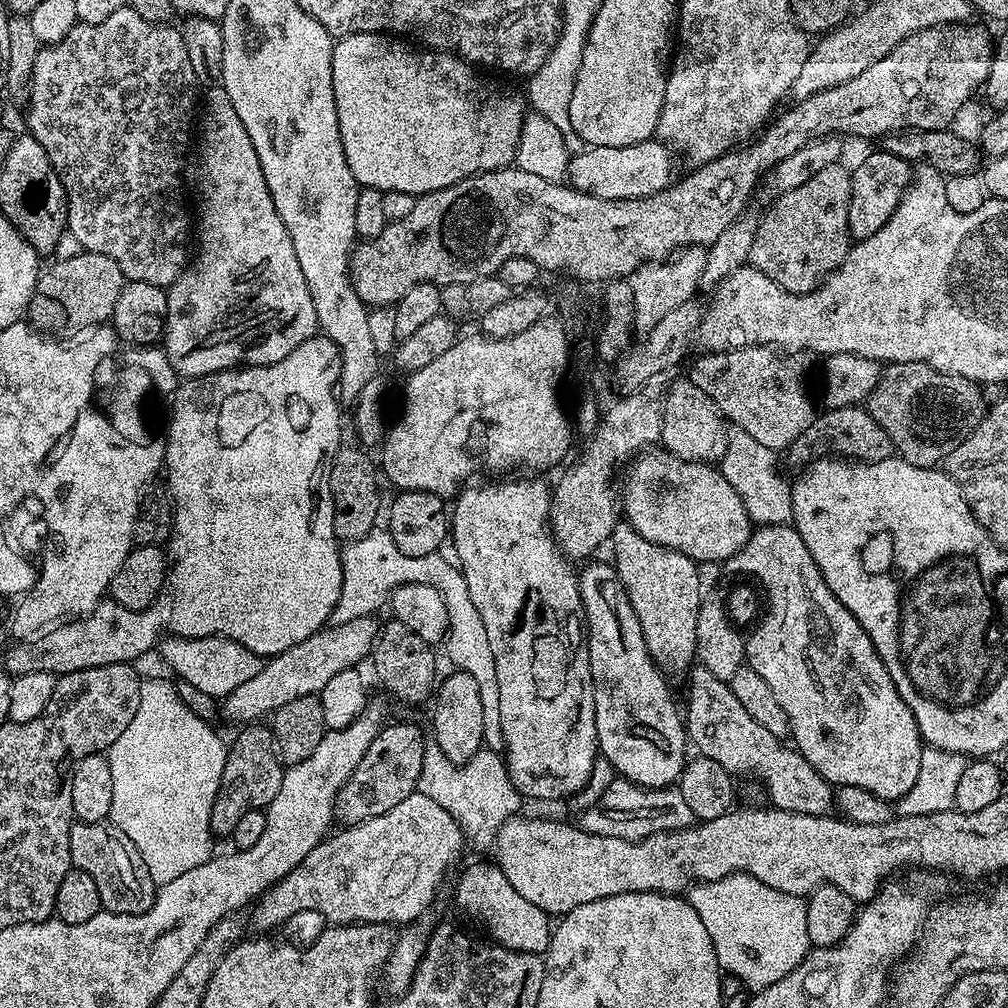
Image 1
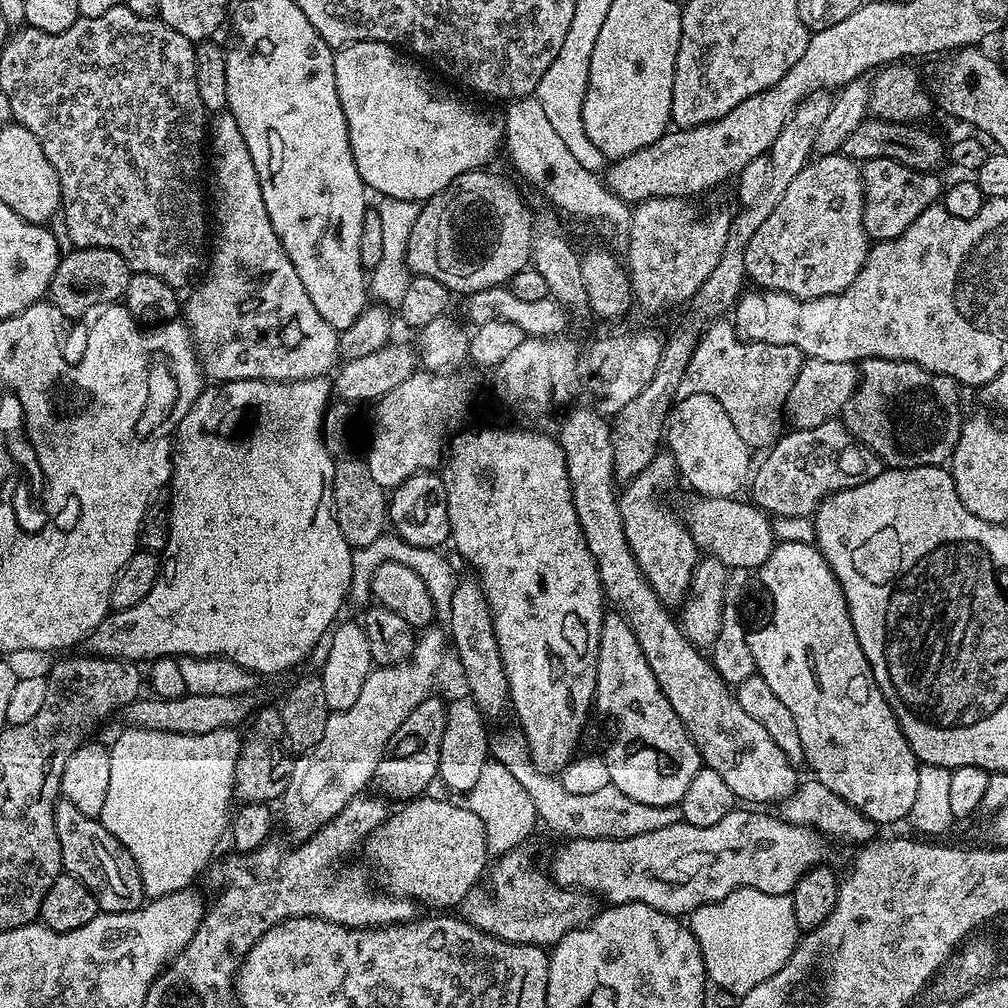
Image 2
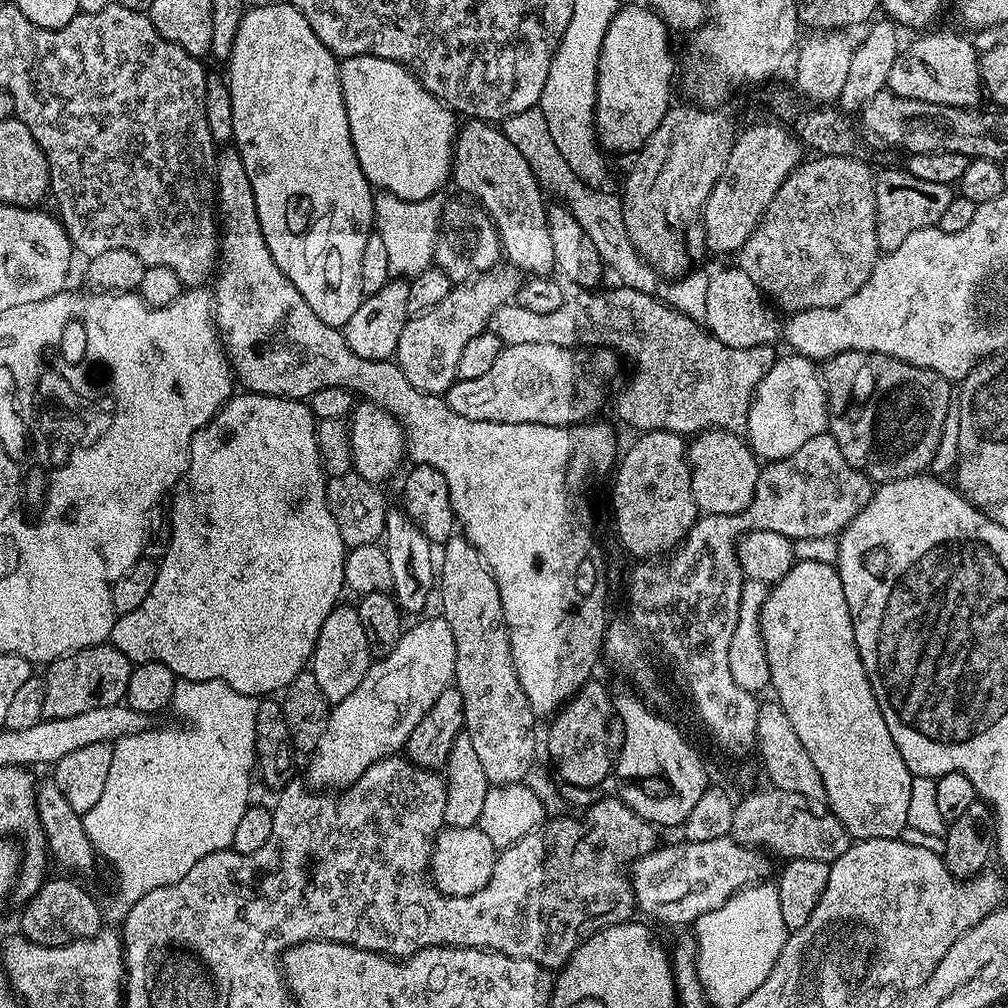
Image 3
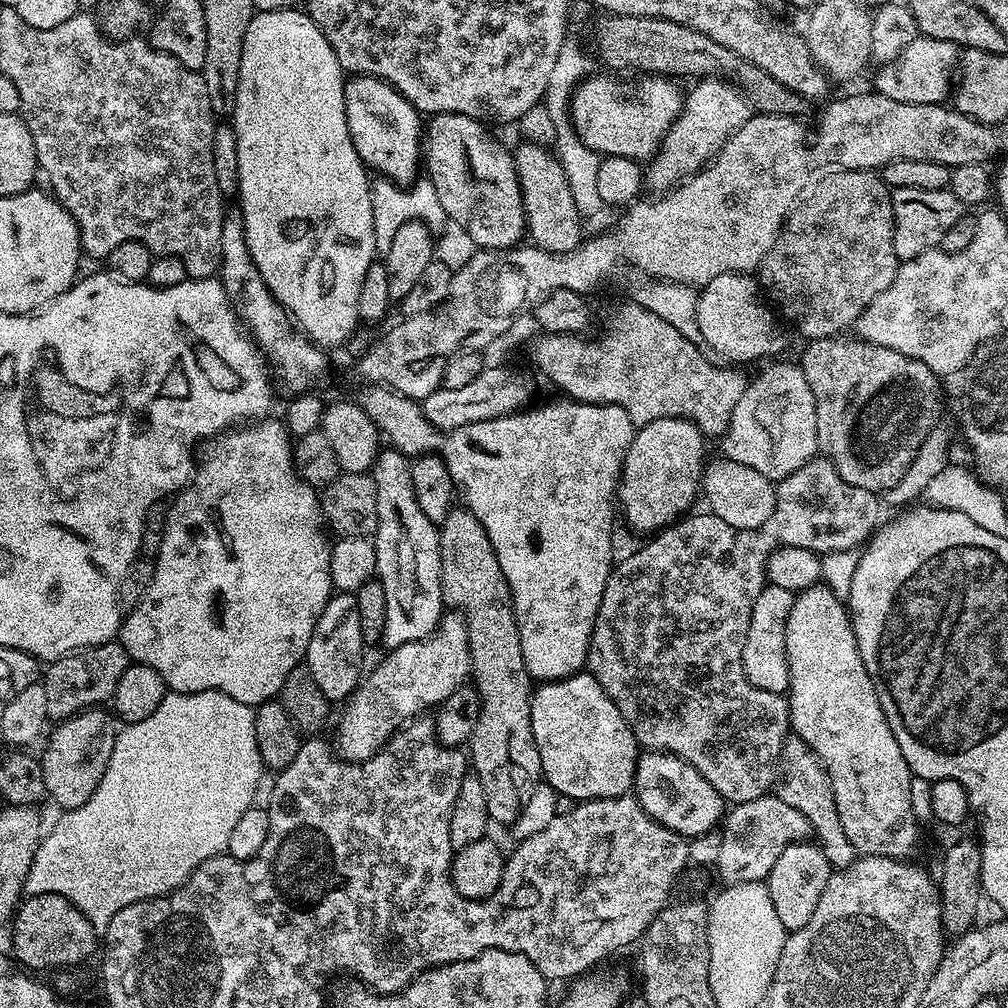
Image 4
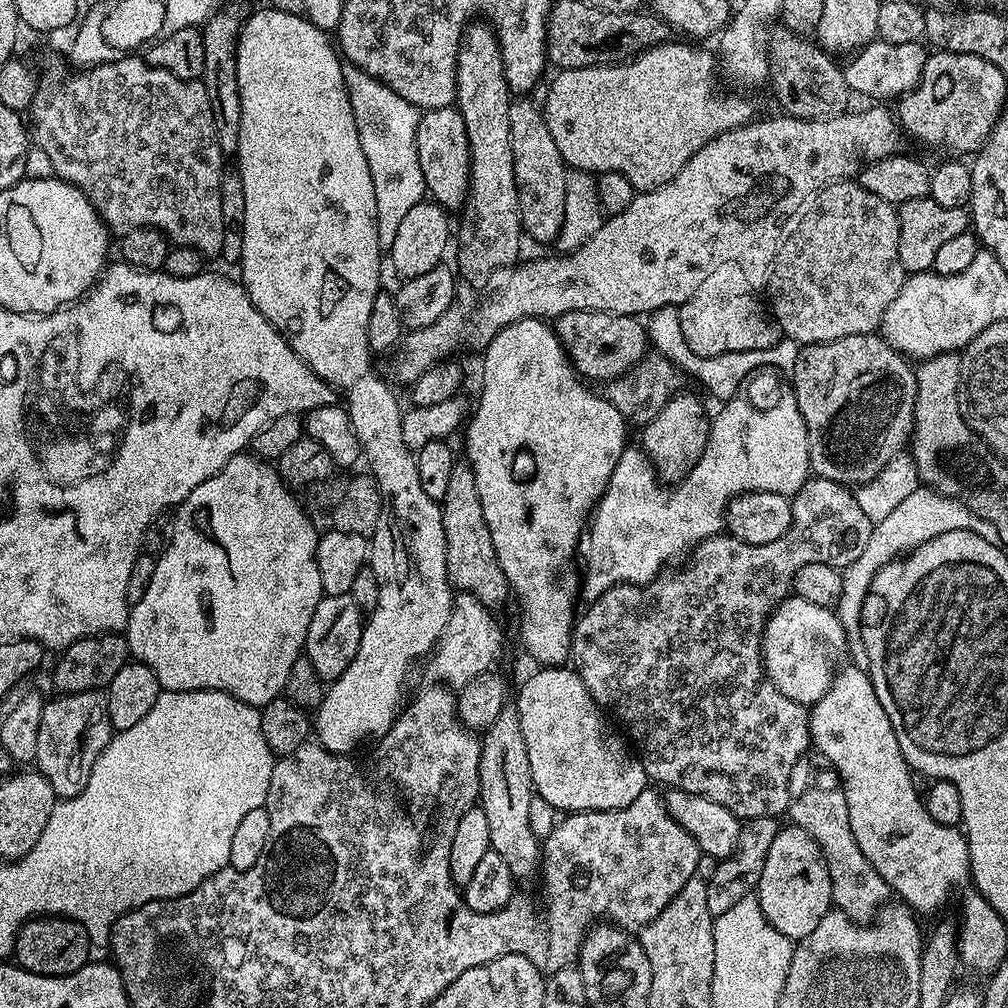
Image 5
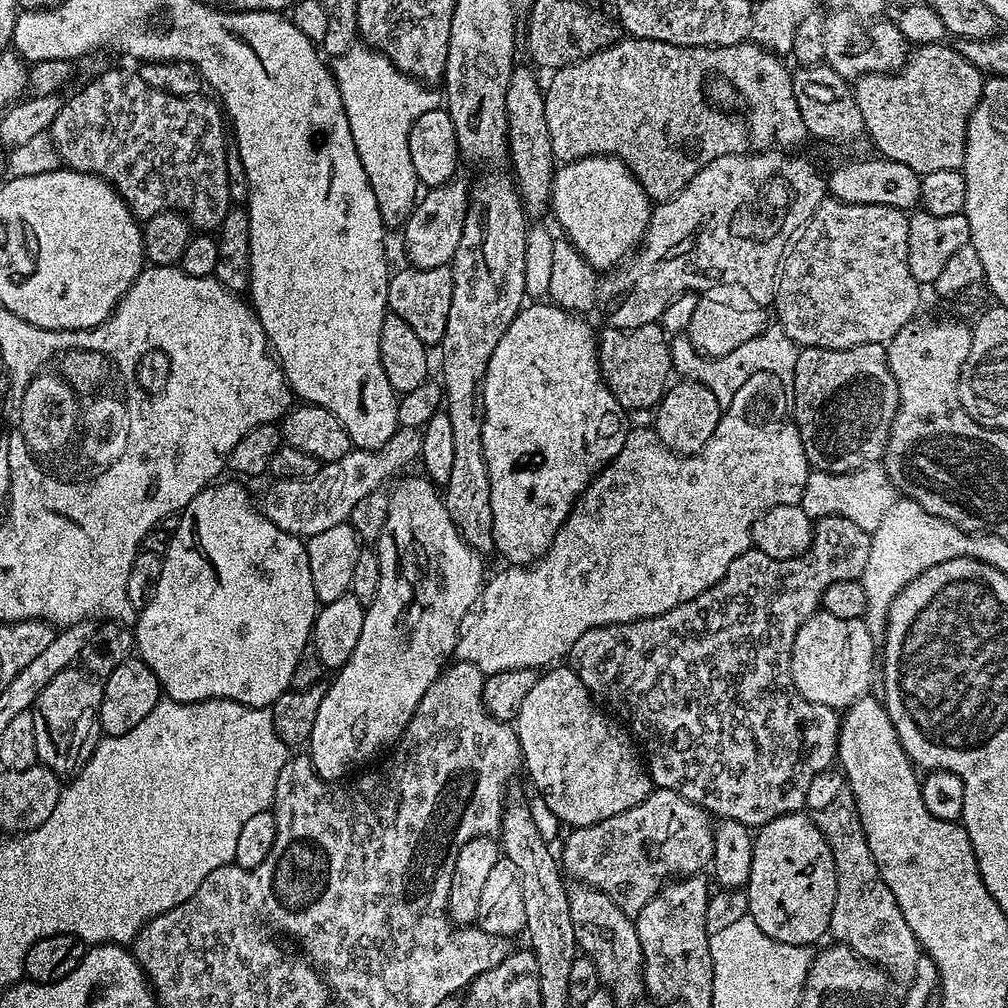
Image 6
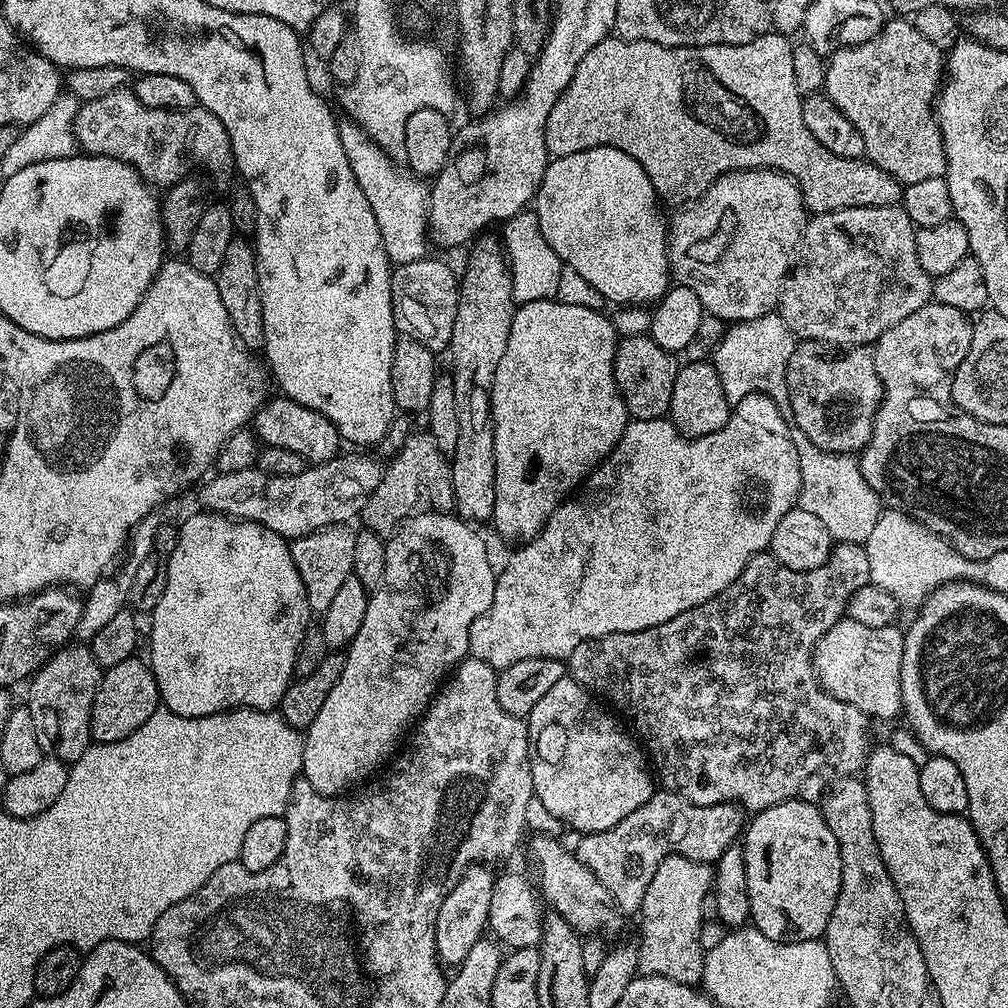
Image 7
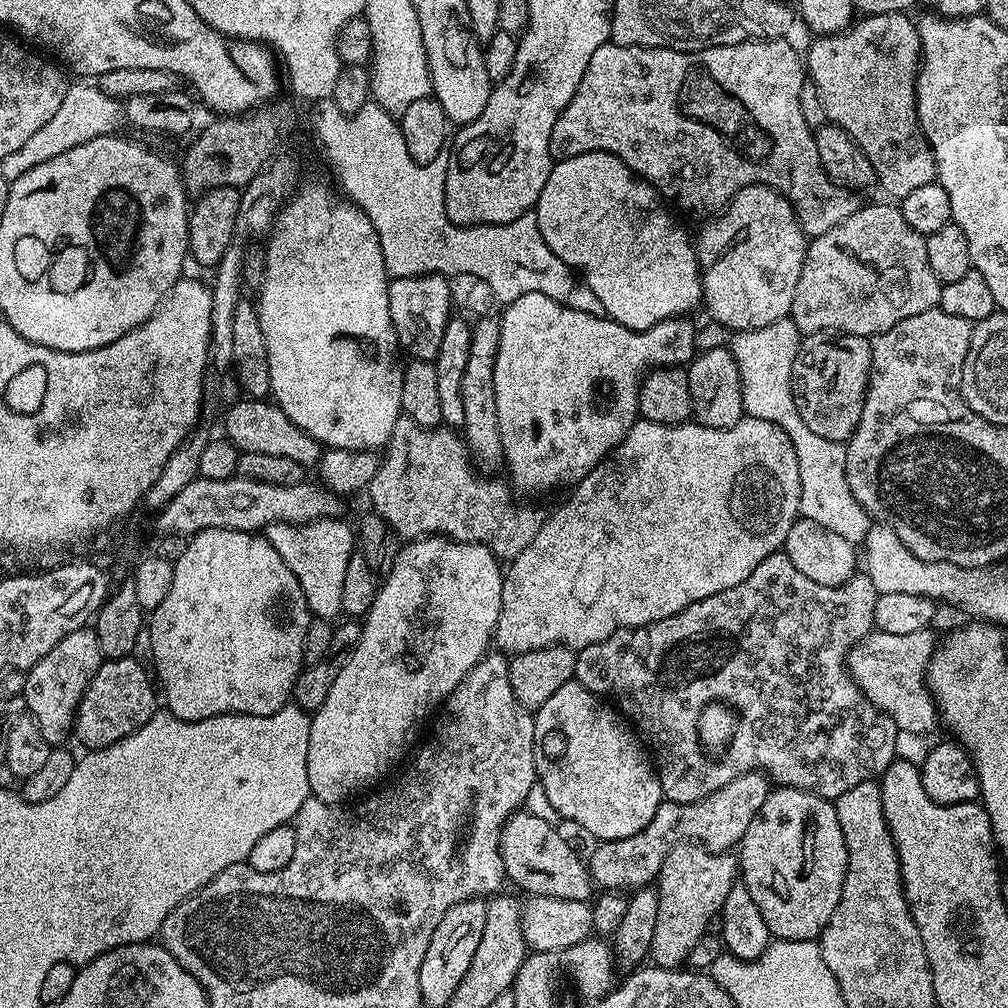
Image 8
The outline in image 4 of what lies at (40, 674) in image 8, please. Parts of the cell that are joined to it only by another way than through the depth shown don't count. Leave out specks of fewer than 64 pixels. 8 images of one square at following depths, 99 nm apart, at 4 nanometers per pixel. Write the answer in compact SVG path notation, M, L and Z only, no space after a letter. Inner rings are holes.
M97 706L85 708L75 716L59 721L53 728L56 729L53 732L51 729L46 736L48 745L44 748L44 756L39 757L44 790L47 799L52 799L60 810L77 808L88 801L90 794L94 794L98 782L102 782L102 774L106 774L106 766L114 750L118 724L111 711Z

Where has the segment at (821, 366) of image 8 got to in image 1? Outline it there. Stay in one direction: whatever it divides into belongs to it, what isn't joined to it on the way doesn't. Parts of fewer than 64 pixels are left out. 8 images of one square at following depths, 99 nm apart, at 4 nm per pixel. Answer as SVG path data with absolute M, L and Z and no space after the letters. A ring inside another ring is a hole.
M922 362L888 364L866 401L868 413L890 434L899 459L919 468L934 468L982 422L986 392L974 380L939 372Z

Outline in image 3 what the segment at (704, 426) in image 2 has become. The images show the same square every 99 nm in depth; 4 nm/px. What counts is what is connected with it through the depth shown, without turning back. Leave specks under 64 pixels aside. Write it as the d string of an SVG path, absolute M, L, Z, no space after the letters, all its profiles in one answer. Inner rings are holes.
M710 428L691 437L688 465L692 467L692 493L697 509L710 516L734 516L745 511L756 493L762 467L745 437L723 428Z

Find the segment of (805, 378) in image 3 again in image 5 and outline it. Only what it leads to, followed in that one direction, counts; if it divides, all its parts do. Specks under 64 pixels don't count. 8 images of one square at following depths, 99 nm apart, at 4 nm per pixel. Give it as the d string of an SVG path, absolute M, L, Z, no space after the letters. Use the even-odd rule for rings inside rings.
M795 396L784 399L780 408L764 412L764 416L760 416L760 412L752 412L748 404L725 403L721 408L716 420L714 416L711 421L702 458L696 463L694 470L690 470L685 480L671 486L666 486L665 481L656 475L643 447L625 447L618 458L614 474L610 474L606 490L592 509L586 531L580 538L578 560L579 563L584 563L582 596L583 599L585 596L585 601L597 600L603 592L616 584L650 584L661 575L660 567L668 559L676 560L688 551L691 553L705 540L721 535L726 528L726 513L732 497L749 492L777 492L780 496L791 497L810 478L806 422L798 410Z

